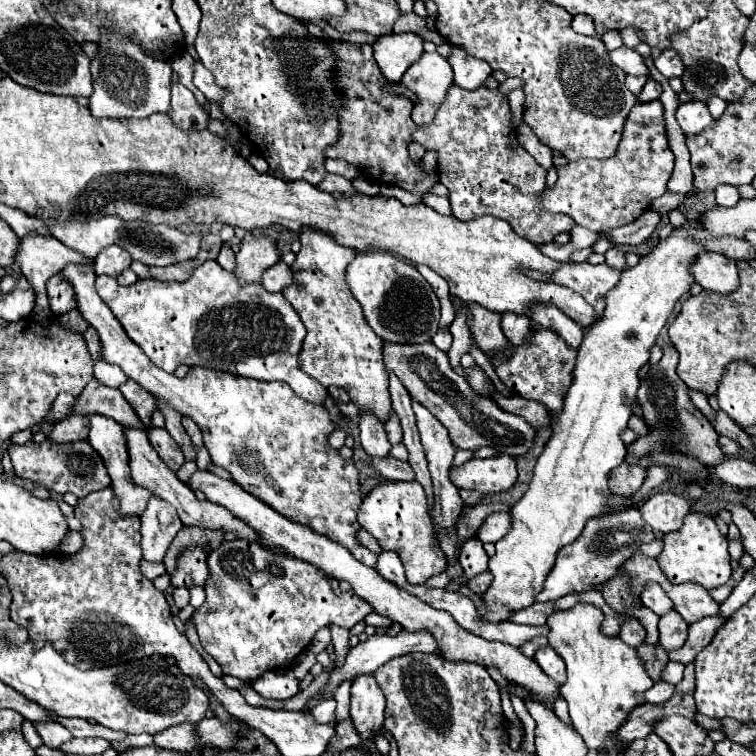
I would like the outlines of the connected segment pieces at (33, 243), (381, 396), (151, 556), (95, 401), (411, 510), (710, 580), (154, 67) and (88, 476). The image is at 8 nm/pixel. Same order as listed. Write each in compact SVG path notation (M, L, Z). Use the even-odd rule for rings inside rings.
M35 235L35 237L29 237L29 239L21 239L15 263L21 267L23 275L27 277L27 281L33 285L33 289L37 293L37 305L33 309L33 317L43 323L43 321L47 321L47 319L53 317L53 313L49 311L47 295L45 295L45 283L53 275L61 273L67 265L83 265L83 263L87 265L87 263L91 263L91 259L85 257L85 255L81 255L81 253L77 253L77 251L73 251L73 249L69 249L69 247L65 247L59 239L51 239L51 237L49 239L41 239L39 235Z
M309 227L303 229L301 251L291 265L295 285L287 285L281 293L307 327L301 351L301 369L325 387L343 387L349 393L351 403L357 405L359 415L371 411L381 423L385 423L393 409L389 397L389 375L383 367L383 339L365 323L361 307L345 281L345 269L355 255L353 249L335 243L333 237Z
M151 497L145 513L141 515L141 547L143 559L163 563L163 557L169 549L169 543L183 527L177 511L169 507L169 503L161 503L161 499Z
M91 379L83 393L73 403L73 415L105 415L109 419L115 419L117 423L125 427L143 427L137 415L133 415L133 409L125 401L119 389L103 385L99 379Z
M389 481L373 489L359 509L359 525L371 533L383 549L395 551L405 565L405 577L413 585L423 585L431 575L447 569L445 553L433 545L433 525L429 521L429 505L423 487L417 481Z
M689 513L679 531L667 533L663 537L663 551L657 557L661 571L671 583L697 583L701 587L715 589L729 581L731 577L731 557L727 551L727 539L719 533L715 521L703 513Z
M113 25L99 27L99 51L91 59L91 79L93 93L89 97L89 111L93 117L101 119L131 119L131 117L151 117L155 113L169 111L171 97L171 65L159 61L145 53L133 35L117 31Z
M29 441L25 445L11 445L9 447L9 457L13 463L13 469L17 477L29 479L33 483L43 485L45 489L53 489L57 493L73 493L77 497L87 497L93 491L109 487L111 479L105 471L103 459L99 453L87 443L87 441L77 441L77 443L53 443L53 441L43 441L35 443Z

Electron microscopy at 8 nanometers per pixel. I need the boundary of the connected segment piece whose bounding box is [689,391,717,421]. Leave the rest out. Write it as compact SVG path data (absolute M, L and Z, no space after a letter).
M689 391L689 397L691 397L691 401L695 403L695 407L711 421L717 413L711 409L711 405L709 405L709 401L707 401L707 397L703 395L703 393L699 393L699 391Z

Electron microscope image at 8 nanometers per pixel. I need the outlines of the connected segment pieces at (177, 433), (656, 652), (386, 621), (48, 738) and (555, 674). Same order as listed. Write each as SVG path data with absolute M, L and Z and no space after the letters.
M157 403L157 407L159 407L159 411L163 411L163 415L165 415L165 419L167 419L165 429L169 431L169 435L171 435L171 437L177 441L177 445L181 447L181 451L183 451L183 455L185 455L185 461L195 461L195 459L197 459L197 449L195 449L193 441L189 439L189 435L185 433L185 429L181 427L181 415L175 413L175 411L171 411L171 409L167 409L167 407L163 407L161 403Z
M643 643L643 645L637 647L637 655L641 655L641 663L645 667L645 673L653 679L653 683L659 683L661 681L661 671L669 663L667 651L661 645L653 647L653 645Z
M369 613L365 619L363 619L367 625L373 625L373 627L391 627L393 625L393 621L389 619L389 617L383 617L383 615L379 615L379 613Z
M43 721L43 723L33 723L33 727L35 727L35 731L39 733L39 737L43 739L43 743L47 745L47 747L51 747L51 749L57 749L57 747L61 747L65 741L69 741L71 739L71 733L63 727L63 725L59 725L59 723L55 723L55 721Z
M547 645L547 647L541 647L539 651L535 651L533 659L537 661L537 665L549 675L553 677L559 685L565 683L565 663L563 659Z

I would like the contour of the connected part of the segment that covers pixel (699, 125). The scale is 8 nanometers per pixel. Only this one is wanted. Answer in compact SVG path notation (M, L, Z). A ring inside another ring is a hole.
M689 101L681 103L677 109L677 121L683 129L683 133L701 133L705 127L709 127L709 121L713 121L709 109L701 101Z

